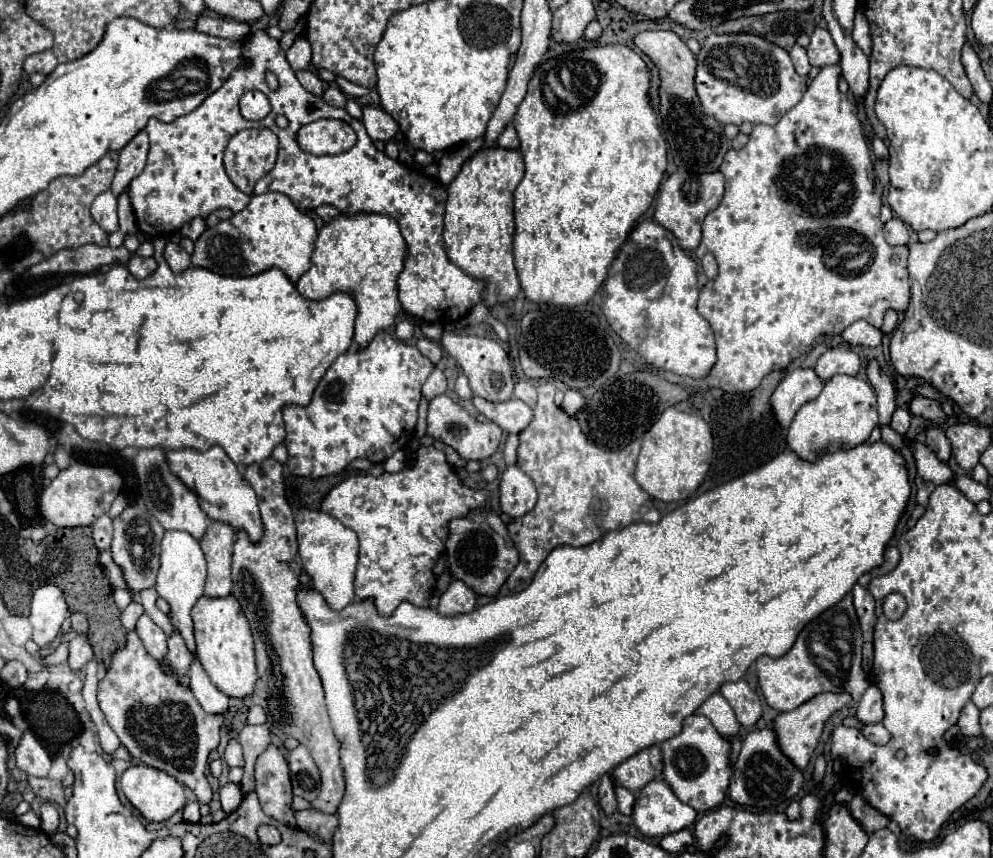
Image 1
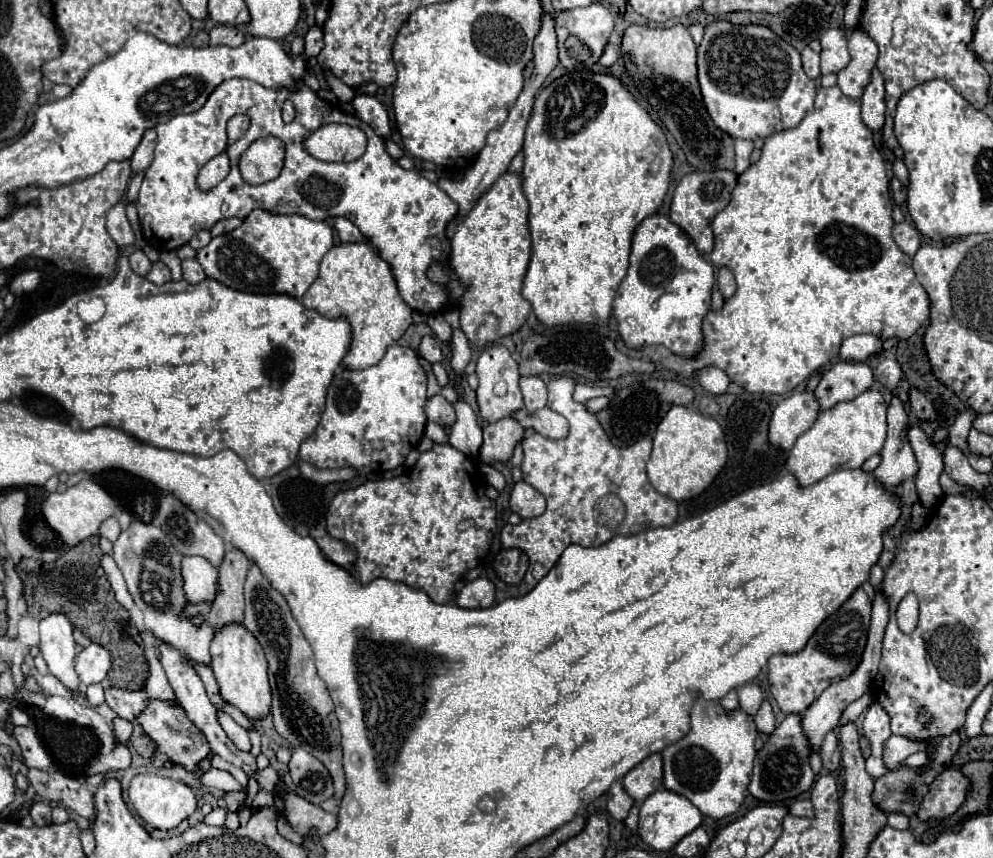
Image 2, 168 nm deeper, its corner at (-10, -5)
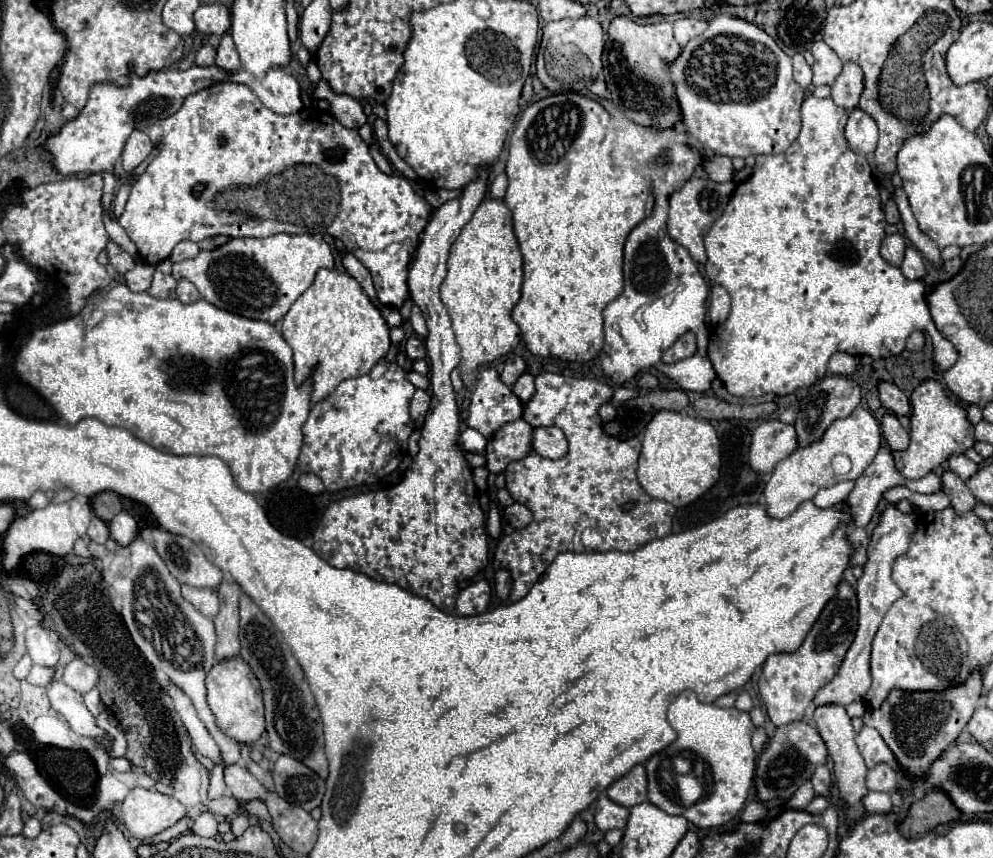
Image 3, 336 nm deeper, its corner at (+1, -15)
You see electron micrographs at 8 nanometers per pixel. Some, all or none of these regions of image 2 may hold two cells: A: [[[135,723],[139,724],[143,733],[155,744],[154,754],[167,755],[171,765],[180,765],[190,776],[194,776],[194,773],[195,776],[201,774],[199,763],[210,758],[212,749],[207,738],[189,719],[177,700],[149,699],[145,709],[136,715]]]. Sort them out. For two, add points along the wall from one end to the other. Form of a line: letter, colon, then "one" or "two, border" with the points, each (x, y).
A: one

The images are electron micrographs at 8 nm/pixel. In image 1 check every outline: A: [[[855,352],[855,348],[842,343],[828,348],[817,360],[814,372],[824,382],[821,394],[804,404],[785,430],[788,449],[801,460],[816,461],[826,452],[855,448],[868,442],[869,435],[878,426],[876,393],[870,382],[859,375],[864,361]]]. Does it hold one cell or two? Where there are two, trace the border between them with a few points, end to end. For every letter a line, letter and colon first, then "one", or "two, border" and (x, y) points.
A: two, border (858, 375), (835, 374), (824, 382)

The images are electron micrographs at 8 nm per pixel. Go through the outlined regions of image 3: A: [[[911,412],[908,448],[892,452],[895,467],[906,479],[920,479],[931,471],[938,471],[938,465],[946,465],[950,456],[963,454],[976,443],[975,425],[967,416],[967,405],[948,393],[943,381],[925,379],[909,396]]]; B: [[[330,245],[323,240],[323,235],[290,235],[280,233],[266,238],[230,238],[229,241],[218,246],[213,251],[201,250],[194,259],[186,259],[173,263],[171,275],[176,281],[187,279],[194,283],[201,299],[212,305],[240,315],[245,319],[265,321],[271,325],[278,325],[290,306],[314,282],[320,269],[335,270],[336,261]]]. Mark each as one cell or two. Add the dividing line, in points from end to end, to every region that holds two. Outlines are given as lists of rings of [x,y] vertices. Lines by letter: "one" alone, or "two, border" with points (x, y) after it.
A: one
B: one

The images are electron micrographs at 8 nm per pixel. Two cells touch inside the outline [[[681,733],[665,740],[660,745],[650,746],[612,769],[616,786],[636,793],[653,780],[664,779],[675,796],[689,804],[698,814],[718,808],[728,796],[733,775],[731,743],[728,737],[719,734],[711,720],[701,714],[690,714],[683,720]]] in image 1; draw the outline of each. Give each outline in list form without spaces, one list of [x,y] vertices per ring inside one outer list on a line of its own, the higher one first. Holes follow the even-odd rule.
[[[701,714],[687,716],[682,727],[681,733],[660,744],[663,779],[681,802],[702,814],[718,808],[728,796],[733,775],[731,743],[728,737],[719,734],[707,716]]]
[[[660,745],[650,746],[612,769],[612,778],[616,786],[636,793],[649,782],[663,778],[663,762]]]

